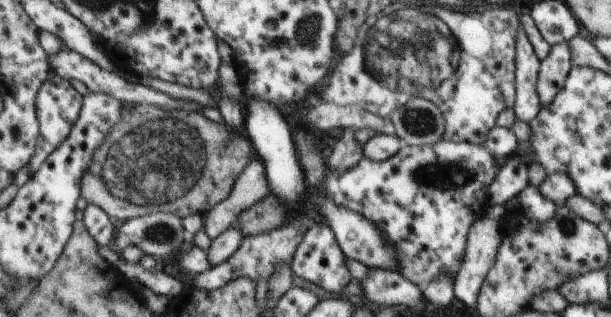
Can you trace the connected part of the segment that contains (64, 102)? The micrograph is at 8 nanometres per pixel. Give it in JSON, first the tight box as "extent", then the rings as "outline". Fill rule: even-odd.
{"extent":[28,75,84,175],"outline":[[[52,75],[40,87],[40,91],[36,95],[36,107],[40,120],[40,137],[35,155],[28,163],[31,175],[35,174],[42,167],[42,164],[51,158],[51,155],[69,139],[69,135],[73,131],[73,125],[80,119],[84,97],[63,77]]]}

